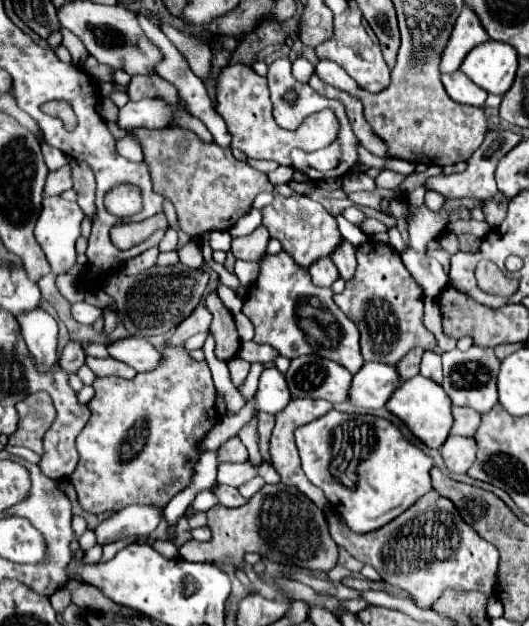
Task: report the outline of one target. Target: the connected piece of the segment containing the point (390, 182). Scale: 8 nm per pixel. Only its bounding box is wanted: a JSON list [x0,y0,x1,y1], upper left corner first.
[376,171,404,189]

